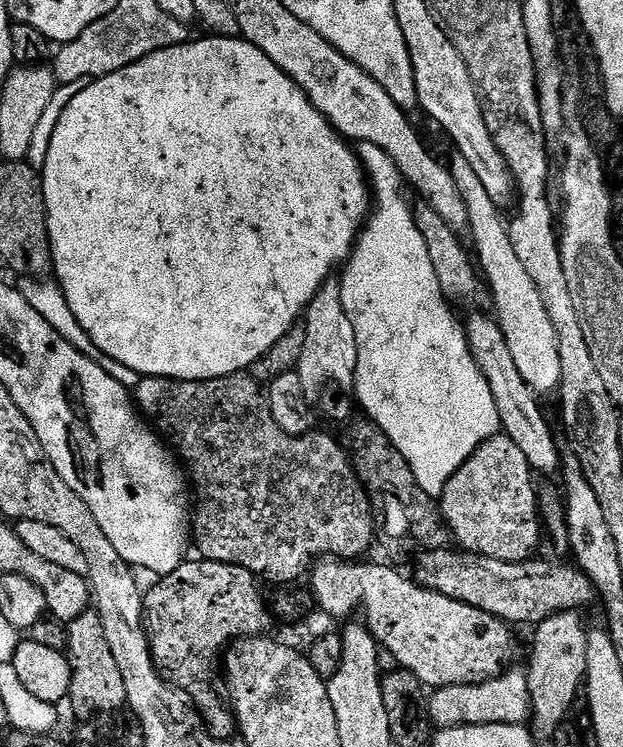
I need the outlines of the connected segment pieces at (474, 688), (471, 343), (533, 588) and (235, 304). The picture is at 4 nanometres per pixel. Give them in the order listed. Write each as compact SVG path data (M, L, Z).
M523 667L511 668L481 684L455 684L449 688L435 689L428 696L428 713L433 725L440 730L491 724L527 725L532 714L528 674Z
M476 312L464 324L464 333L468 336L468 349L478 366L482 370L482 378L486 378L486 386L490 386L490 394L494 394L494 406L498 406L498 418L503 435L509 436L518 445L518 450L526 454L530 466L537 473L555 473L560 466L561 449L556 449L556 440L552 437L552 428L540 409L537 393L518 374L518 366L514 366L514 358L510 355L510 348L506 346L506 338L502 334L500 325L491 315L483 316Z
M445 546L421 551L415 557L416 583L446 598L454 598L466 606L474 606L509 626L537 626L559 612L584 610L591 600L597 599L596 588L588 575L571 563L555 564L552 560L533 558L515 564L480 556L477 552L449 550Z
M205 35L205 40L189 39L186 44L170 46L166 50L158 50L130 66L126 66L121 72L115 72L109 76L102 76L98 80L85 83L68 100L68 105L60 112L56 124L51 125L52 137L50 138L50 150L46 154L46 162L42 169L44 182L44 201L46 202L46 214L48 215L48 233L50 234L50 246L52 247L52 272L55 283L64 291L66 302L70 302L70 310L74 310L74 318L78 318L78 326L86 330L86 334L94 342L97 353L109 360L120 362L122 366L130 366L141 378L146 376L168 376L172 380L213 380L223 376L233 376L235 372L248 372L266 350L274 346L282 337L292 329L305 315L308 304L318 294L318 290L330 279L336 267L347 261L352 254L356 243L356 237L360 229L364 227L370 215L370 185L368 177L364 175L364 167L360 164L360 157L356 155L353 145L345 140L328 119L312 105L310 98L301 88L288 77L258 46L254 46L249 40L235 36Z

